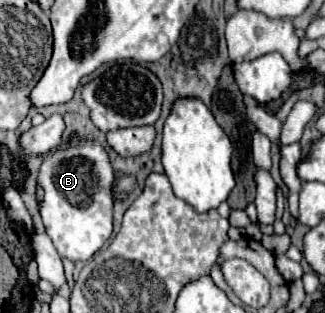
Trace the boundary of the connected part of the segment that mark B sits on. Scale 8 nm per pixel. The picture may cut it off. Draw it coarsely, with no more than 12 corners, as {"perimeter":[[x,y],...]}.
{"perimeter":[[95,141],[39,169],[55,249],[89,261],[113,231],[113,167]]}

